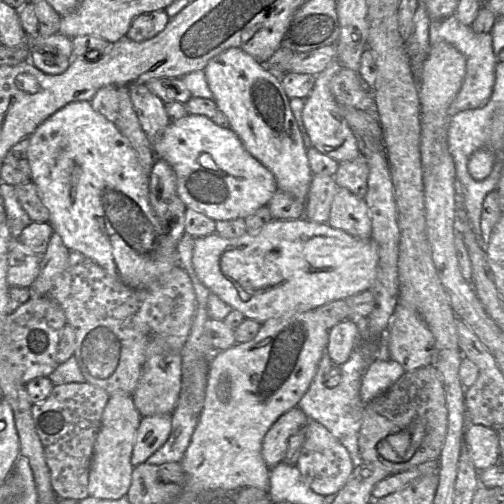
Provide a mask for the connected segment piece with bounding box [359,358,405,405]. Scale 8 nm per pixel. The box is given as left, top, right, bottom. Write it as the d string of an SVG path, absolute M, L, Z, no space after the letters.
M373 359L364 370L359 389L360 401L366 405L371 400L384 393L403 374L405 370L396 361Z

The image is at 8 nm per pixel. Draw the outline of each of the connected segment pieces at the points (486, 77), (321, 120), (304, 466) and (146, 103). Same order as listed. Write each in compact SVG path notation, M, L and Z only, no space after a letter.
M456 15L440 21L430 21L430 46L438 42L446 42L455 47L466 59L466 74L462 86L452 101L449 116L463 110L481 108L489 101L495 84L495 69L498 60L493 51L492 34L476 33L472 26L462 24Z
M336 59L332 61L322 73L315 77L314 87L308 97L305 98L302 111L303 124L310 138L312 147L337 162L361 157L357 139L343 115L342 107L330 90L332 77L342 68L341 63Z
M308 418L302 429L305 430L305 440L296 466L303 480L319 495L336 495L346 484L355 464L347 449L322 424Z
M132 84L129 86L129 94L141 127L153 147L171 122L164 108L164 102L150 92L146 84Z

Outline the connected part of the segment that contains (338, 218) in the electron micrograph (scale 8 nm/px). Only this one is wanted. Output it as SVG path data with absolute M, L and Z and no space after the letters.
M338 187L331 203L328 224L360 239L371 239L371 217L363 199Z

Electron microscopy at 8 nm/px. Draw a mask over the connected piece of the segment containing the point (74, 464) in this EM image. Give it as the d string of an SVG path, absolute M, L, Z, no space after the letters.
M74 382L54 385L50 395L42 403L32 405L31 412L35 428L44 447L46 462L50 470L51 484L58 499L81 501L89 496L88 480L94 444L108 400L109 394L104 389L87 382Z

